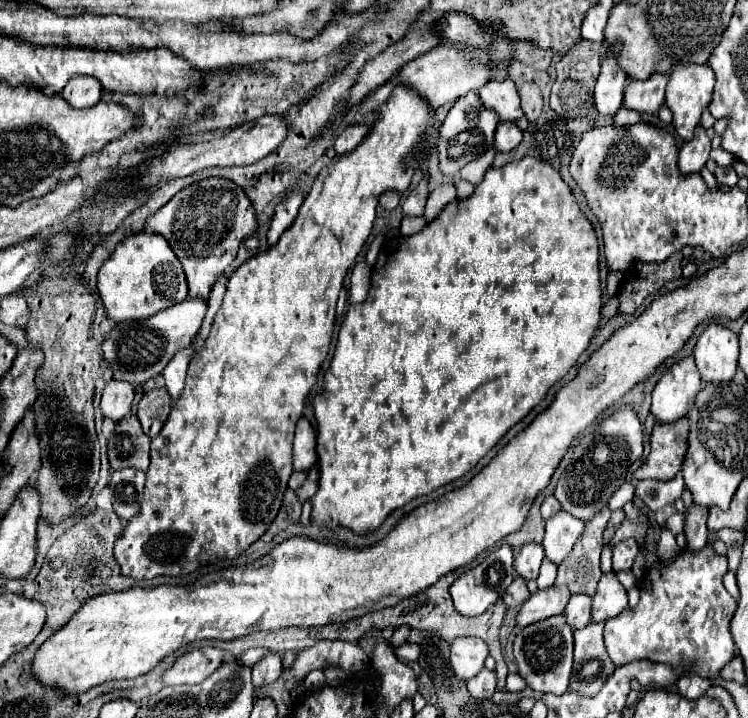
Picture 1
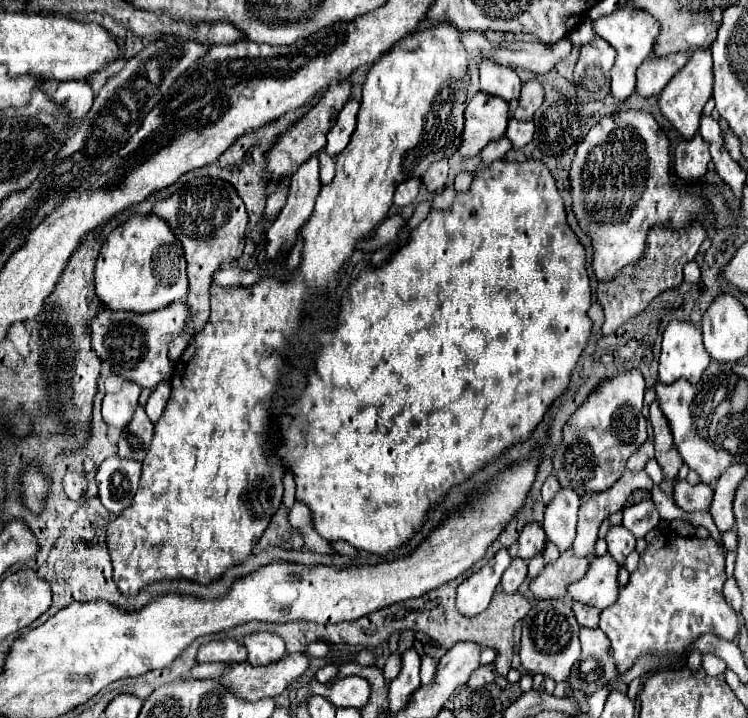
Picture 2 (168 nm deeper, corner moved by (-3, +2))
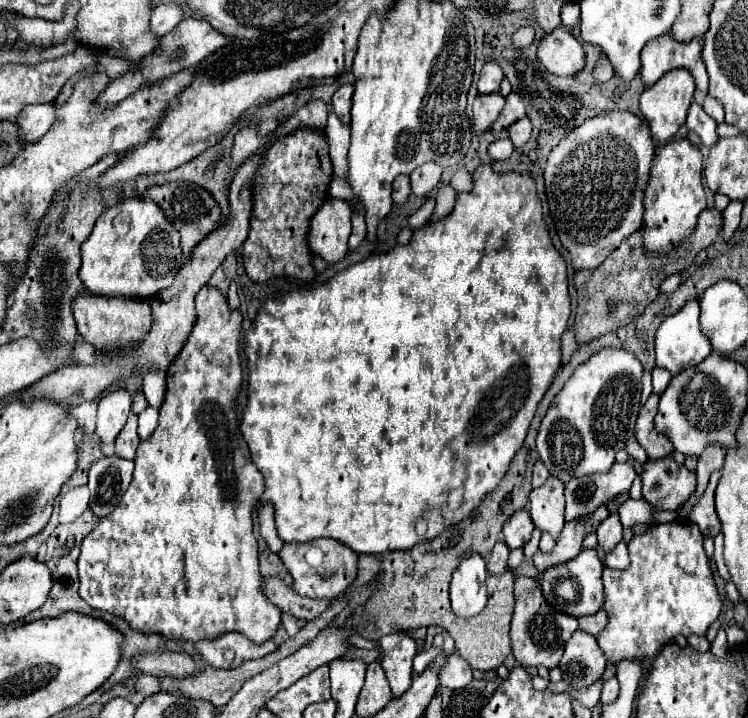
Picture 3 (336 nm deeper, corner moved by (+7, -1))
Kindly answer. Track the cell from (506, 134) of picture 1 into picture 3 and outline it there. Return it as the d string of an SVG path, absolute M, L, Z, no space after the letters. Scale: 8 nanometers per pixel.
M527 117L515 121L513 125L509 125L507 135L509 135L509 139L513 141L515 147L521 147L521 145L527 143L529 137L531 137L531 121L529 121Z

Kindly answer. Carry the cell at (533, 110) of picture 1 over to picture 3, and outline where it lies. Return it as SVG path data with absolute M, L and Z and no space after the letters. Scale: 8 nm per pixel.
M511 93L507 97L507 103L505 103L501 115L497 117L497 121L493 123L491 129L493 131L503 131L503 129L507 129L511 123L515 123L521 117L525 117L525 105L523 105L523 101L521 101L521 97L517 93Z

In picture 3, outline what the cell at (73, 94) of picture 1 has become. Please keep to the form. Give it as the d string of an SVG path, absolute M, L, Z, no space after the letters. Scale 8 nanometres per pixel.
M37 103L25 107L17 119L21 127L21 137L25 137L29 143L35 143L45 133L49 133L49 127L53 127L55 117L57 117L55 103Z

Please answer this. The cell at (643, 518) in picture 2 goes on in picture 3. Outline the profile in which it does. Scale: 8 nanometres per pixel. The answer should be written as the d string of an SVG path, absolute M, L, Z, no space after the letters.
M627 499L621 507L619 507L619 517L621 517L621 523L623 527L627 529L633 529L635 525L641 525L641 523L651 523L651 507L645 499Z

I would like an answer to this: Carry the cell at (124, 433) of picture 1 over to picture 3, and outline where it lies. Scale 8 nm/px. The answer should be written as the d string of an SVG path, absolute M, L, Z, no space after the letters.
M131 413L127 419L127 425L123 427L121 435L115 439L115 453L123 459L133 459L135 449L139 445L139 435L137 435L137 415Z

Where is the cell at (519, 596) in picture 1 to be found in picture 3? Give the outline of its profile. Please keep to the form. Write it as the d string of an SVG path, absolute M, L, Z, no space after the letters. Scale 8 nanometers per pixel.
M499 541L495 545L495 549L491 551L491 557L487 561L487 571L491 575L503 575L505 571L509 571L507 559L509 559L509 547L503 541Z

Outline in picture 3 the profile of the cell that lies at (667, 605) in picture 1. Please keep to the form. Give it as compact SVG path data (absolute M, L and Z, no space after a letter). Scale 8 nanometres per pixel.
M663 523L651 525L643 535L635 535L629 543L631 563L625 571L605 569L603 585L605 585L605 603L603 609L607 613L607 627L595 637L607 661L617 665L623 659L641 661L653 659L661 647L673 641L677 635L705 635L705 631L717 621L721 611L719 591L709 569L709 559L703 551L703 535L693 523Z

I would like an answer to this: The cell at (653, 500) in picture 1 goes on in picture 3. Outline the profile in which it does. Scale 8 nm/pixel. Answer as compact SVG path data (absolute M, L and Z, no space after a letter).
M615 463L605 475L587 475L571 479L565 485L565 521L591 515L599 505L607 505L613 497L631 489L635 469L627 463Z

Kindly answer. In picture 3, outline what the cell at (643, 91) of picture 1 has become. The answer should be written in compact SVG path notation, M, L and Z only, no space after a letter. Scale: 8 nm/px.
M663 35L659 39L649 41L641 51L641 79L647 87L651 87L661 75L671 69L685 67L693 73L695 82L694 100L702 104L707 97L707 71L701 59L701 39L693 39L689 43L677 43L671 35Z

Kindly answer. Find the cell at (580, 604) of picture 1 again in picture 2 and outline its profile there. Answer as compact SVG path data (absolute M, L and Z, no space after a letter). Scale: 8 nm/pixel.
M571 604L573 606L573 612L579 620L581 626L587 626L587 628L599 628L599 610L597 608L591 608L591 606L585 606L585 604Z

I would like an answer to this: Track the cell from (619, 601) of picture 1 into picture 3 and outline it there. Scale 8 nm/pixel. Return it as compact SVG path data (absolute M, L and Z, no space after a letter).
M583 549L575 559L545 571L539 577L539 585L543 589L543 597L551 603L551 607L555 607L561 613L581 617L581 615L591 615L591 613L599 611L603 605L601 573L603 573L603 563L597 557L597 551L595 549Z

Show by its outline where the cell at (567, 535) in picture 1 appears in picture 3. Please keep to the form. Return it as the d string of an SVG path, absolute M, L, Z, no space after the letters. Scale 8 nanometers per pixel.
M549 477L547 483L531 491L529 497L529 515L535 529L549 533L553 539L561 535L565 525L563 519L563 483L557 477Z

